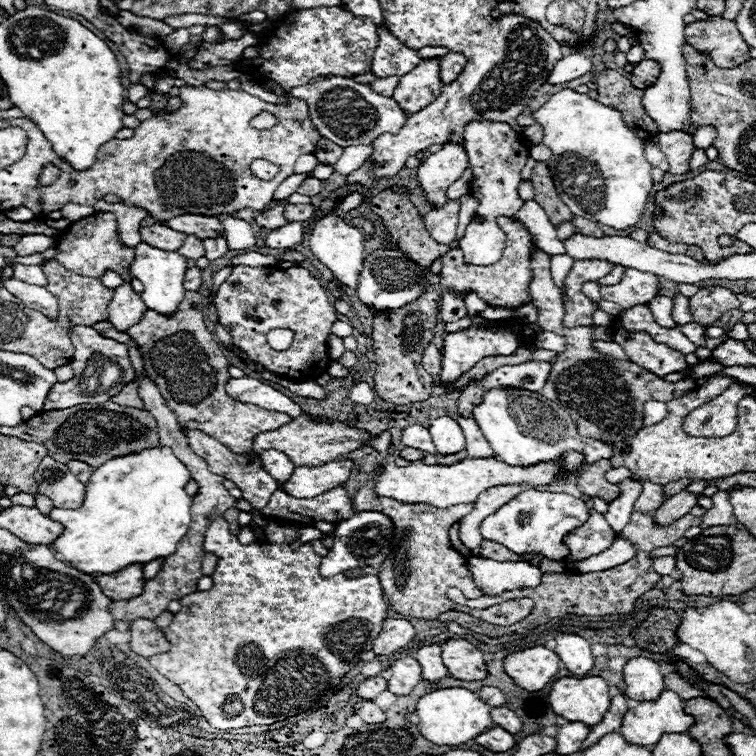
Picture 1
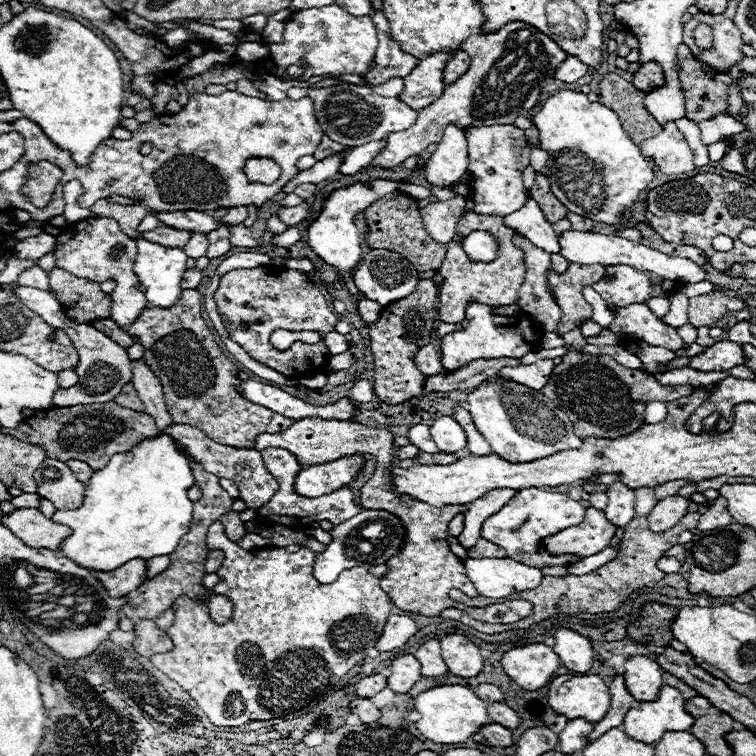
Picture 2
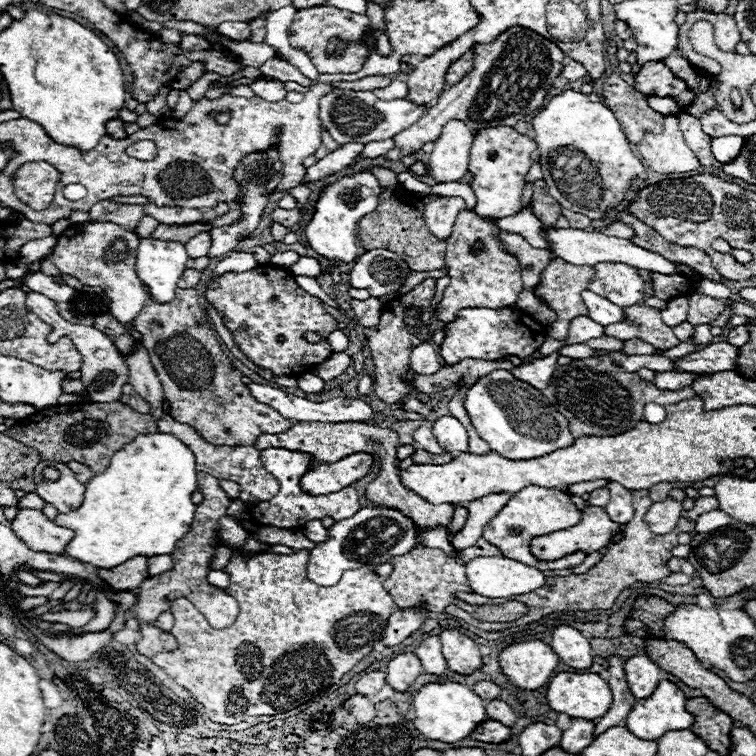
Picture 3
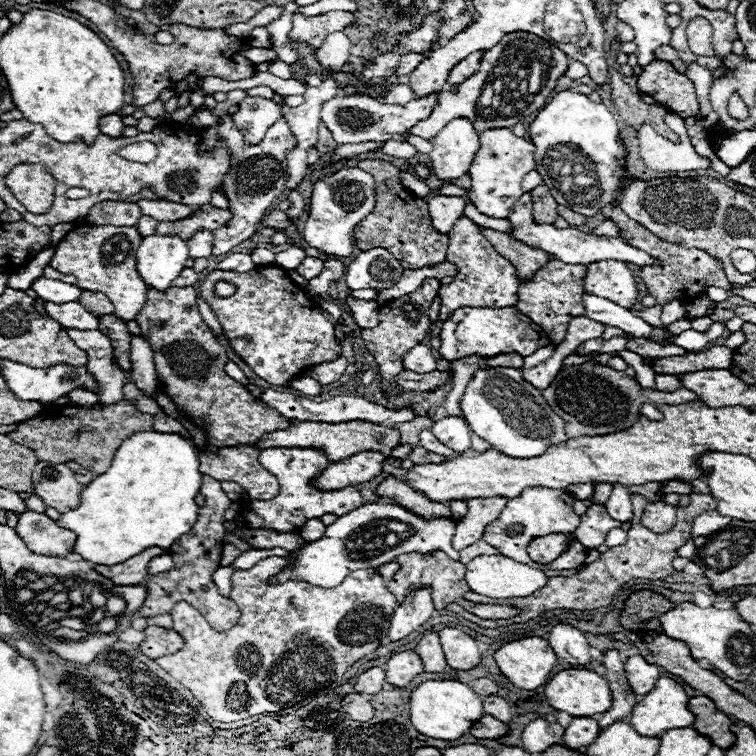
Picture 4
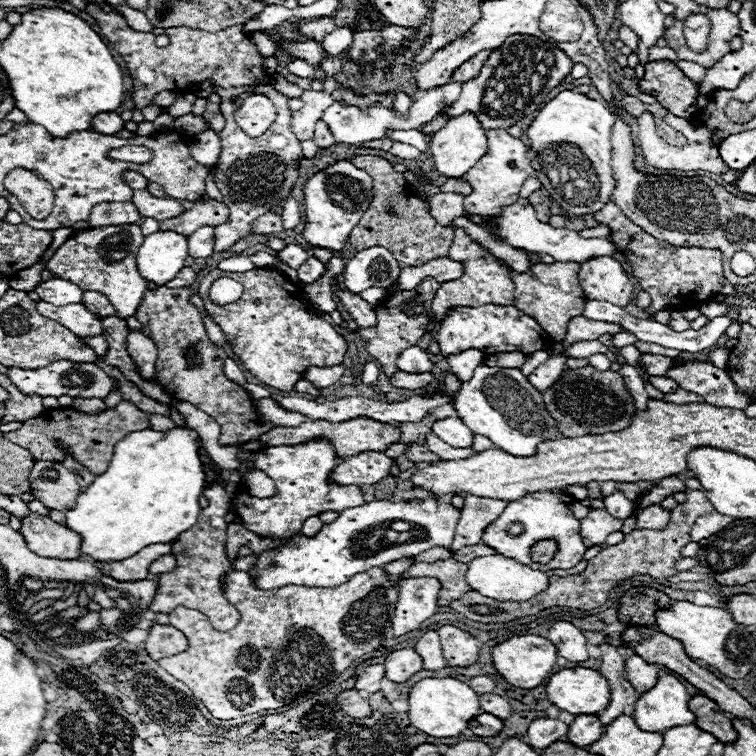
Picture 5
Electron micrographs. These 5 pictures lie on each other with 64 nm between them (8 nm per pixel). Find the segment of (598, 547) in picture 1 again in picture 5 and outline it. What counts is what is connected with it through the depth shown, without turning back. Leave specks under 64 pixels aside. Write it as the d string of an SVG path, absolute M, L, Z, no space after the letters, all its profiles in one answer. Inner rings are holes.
M590 510L586 518L582 518L582 540L586 546L604 544L604 540L612 532L622 530L624 520L610 516L606 510ZM540 540L540 542L534 544L532 550L530 550L532 560L542 562L542 564L546 564L548 560L552 560L554 554L556 554L556 544L554 544L554 540Z

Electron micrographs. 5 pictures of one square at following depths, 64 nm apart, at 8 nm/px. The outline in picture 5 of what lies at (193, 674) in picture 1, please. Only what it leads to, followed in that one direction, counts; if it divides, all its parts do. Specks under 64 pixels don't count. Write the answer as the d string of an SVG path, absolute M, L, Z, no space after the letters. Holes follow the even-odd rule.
M384 568L360 572L338 588L308 588L290 584L278 590L258 590L248 572L240 570L228 574L224 596L240 612L240 622L236 624L236 628L228 632L218 632L212 628L212 624L202 612L178 606L170 614L170 624L186 634L190 646L182 654L158 660L158 664L166 672L182 680L194 692L194 696L212 712L212 716L222 720L288 706L300 696L316 692L322 686L334 682L354 662L354 658L360 658L362 654L374 652L382 646L384 632L392 628L392 614L398 602L394 578L386 574ZM288 634L290 662L278 656L280 652L288 650Z

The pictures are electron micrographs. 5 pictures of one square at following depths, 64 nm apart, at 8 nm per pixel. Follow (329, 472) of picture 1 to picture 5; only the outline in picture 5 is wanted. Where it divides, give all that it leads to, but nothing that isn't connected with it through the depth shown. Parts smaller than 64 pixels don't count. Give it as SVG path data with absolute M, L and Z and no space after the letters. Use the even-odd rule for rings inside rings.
M360 452L356 456L344 458L332 472L336 484L376 484L390 474L394 460L384 452Z

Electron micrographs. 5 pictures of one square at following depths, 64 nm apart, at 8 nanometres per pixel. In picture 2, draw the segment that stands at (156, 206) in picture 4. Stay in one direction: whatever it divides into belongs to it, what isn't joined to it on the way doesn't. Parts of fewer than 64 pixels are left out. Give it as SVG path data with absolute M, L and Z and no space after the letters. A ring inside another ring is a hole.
M150 210L150 212L156 214L156 218L162 224L178 228L178 230L208 234L214 228L218 228L218 222L214 218L210 218L208 214L198 212L198 210L180 210L180 212L154 212L154 210Z

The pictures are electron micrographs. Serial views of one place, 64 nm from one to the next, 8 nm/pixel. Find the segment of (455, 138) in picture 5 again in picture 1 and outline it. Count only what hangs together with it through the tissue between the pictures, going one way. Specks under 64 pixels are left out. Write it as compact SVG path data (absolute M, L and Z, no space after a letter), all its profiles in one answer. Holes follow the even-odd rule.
M446 142L442 144L440 152L430 154L418 166L420 188L434 206L440 206L448 202L448 198L444 196L446 188L452 182L456 182L466 168L468 168L468 156L464 146L458 142Z

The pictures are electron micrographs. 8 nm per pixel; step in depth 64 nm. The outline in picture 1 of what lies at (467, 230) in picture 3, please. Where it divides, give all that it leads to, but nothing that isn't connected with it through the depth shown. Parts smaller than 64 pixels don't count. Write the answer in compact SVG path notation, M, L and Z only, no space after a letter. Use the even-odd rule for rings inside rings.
M500 216L498 226L504 230L506 234L506 248L502 252L502 258L496 264L490 266L472 266L464 262L462 250L460 248L452 248L444 254L442 258L442 272L440 272L440 320L444 322L456 322L467 315L467 309L464 305L464 298L460 298L460 294L468 294L468 292L476 292L488 306L522 306L530 300L528 296L528 284L530 284L530 234L526 232L526 228L518 222L512 222L510 218Z

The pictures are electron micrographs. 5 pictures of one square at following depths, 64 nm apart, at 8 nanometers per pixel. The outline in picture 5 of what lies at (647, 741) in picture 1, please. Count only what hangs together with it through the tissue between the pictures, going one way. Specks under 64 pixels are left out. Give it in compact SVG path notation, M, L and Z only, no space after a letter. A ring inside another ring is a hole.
M664 674L652 690L642 694L632 716L640 730L666 732L672 726L686 726L694 722L694 714L688 710L688 700L690 694L684 684L672 674Z

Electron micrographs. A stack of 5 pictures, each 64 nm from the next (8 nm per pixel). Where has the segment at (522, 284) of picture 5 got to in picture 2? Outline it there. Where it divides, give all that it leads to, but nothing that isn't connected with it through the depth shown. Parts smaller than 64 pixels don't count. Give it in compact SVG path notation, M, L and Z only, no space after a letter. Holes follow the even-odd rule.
M568 264L564 274L556 274L548 270L548 288L562 310L562 318L558 322L558 334L570 332L578 326L580 320L588 320L592 316L590 304L582 298L582 288L594 284L604 276L604 266L592 264Z

